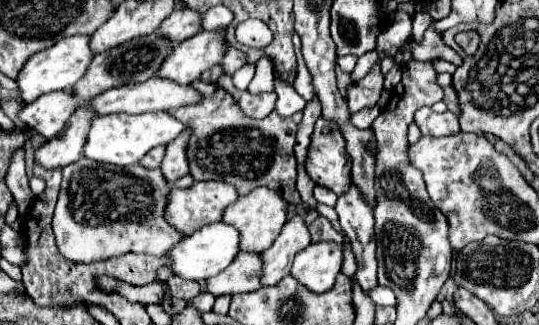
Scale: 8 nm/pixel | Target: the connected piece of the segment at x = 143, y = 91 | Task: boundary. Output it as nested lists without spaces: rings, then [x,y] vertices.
[[[152,77],[148,81],[142,83],[126,83],[122,87],[114,87],[108,89],[96,97],[90,99],[92,111],[96,115],[112,115],[112,113],[148,113],[148,111],[170,111],[170,109],[178,109],[180,105],[190,105],[196,103],[200,99],[198,91],[194,91],[194,87],[190,85],[178,85],[178,83],[170,83],[166,79],[158,79]]]

